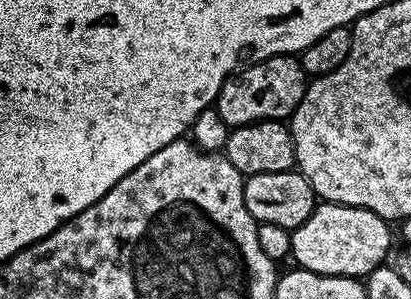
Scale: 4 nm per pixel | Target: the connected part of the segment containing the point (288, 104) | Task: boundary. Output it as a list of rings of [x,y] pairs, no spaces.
[[[277,54],[265,58],[263,62],[256,62],[239,69],[233,76],[227,78],[220,88],[216,108],[220,116],[226,121],[227,127],[243,126],[253,122],[276,122],[289,119],[290,115],[300,104],[308,85],[308,76],[302,70],[302,63],[297,57],[289,54]]]

